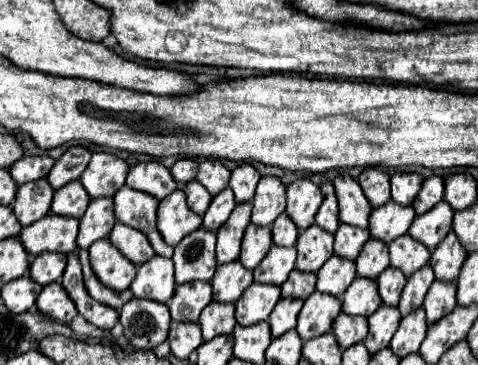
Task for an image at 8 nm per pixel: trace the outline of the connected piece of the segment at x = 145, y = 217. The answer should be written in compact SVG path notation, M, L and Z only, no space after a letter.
M124 185L114 195L116 219L124 225L130 225L142 231L158 255L172 257L174 249L162 239L160 231L156 229L156 209L158 209L158 199L152 199L150 195L134 191L128 185Z

